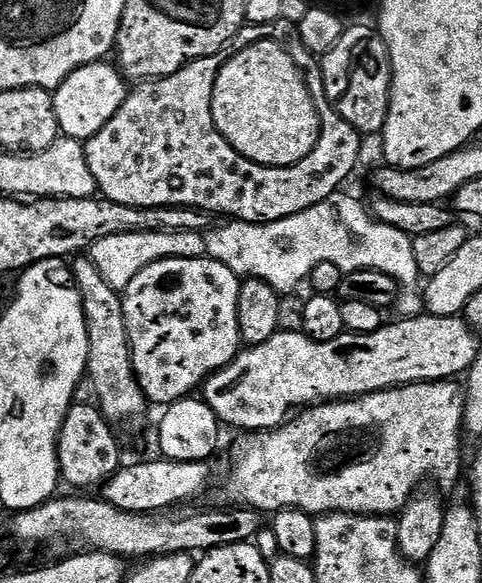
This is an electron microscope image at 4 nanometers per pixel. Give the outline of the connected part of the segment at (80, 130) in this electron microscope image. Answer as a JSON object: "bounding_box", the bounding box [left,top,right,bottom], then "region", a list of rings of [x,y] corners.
{"bounding_box":[53,60,129,143],"region":[[[106,60],[95,61],[91,65],[73,71],[53,91],[56,119],[62,136],[68,139],[76,137],[79,143],[86,143],[90,137],[97,135],[113,115],[123,106],[123,100],[129,92],[128,82],[114,64]]]}

